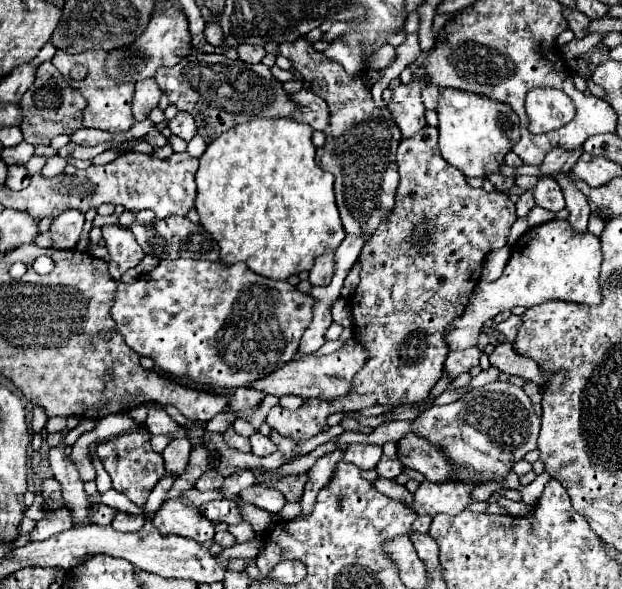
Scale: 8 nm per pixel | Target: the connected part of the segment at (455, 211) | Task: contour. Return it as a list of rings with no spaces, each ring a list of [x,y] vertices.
[[[425,125],[421,133],[415,133],[411,139],[403,139],[397,149],[397,167],[401,181],[395,195],[395,211],[391,213],[391,219],[375,231],[367,247],[363,247],[359,257],[361,283],[349,301],[355,321],[353,337],[365,347],[369,359],[355,375],[353,389],[347,397],[307,399],[295,411],[275,405],[267,415],[267,425],[283,437],[291,437],[295,441],[311,439],[325,427],[331,413],[359,411],[377,403],[399,405],[427,399],[429,391],[443,375],[443,363],[449,353],[449,345],[445,343],[447,327],[463,315],[471,293],[479,283],[485,255],[507,243],[509,229],[517,219],[515,203],[507,193],[487,193],[485,189],[471,187],[463,173],[441,157],[437,147],[437,127]]]

